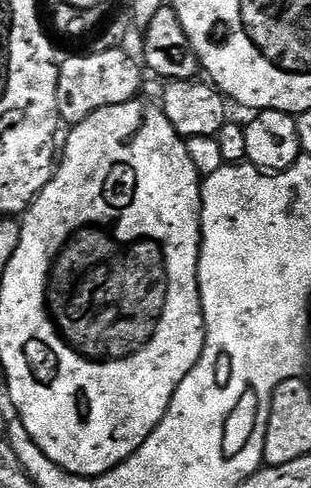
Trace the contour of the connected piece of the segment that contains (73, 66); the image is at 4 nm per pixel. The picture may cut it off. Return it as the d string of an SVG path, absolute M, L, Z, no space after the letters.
M91 50L90 55L70 55L58 64L58 84L56 85L56 105L58 117L63 124L73 125L84 121L92 113L108 105L120 105L135 98L142 87L142 71L139 60L126 52Z

